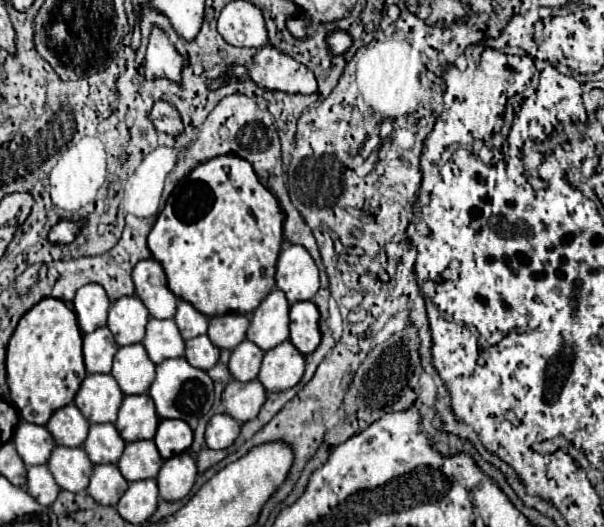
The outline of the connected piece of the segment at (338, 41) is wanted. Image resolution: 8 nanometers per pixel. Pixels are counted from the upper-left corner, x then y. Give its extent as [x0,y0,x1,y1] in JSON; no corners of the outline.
[326,30,352,54]

